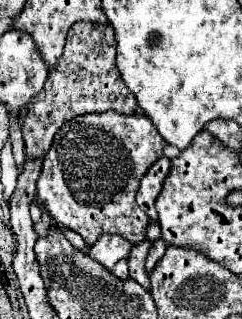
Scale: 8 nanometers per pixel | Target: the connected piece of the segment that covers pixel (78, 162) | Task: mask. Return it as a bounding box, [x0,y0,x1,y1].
[37,111,165,245]

